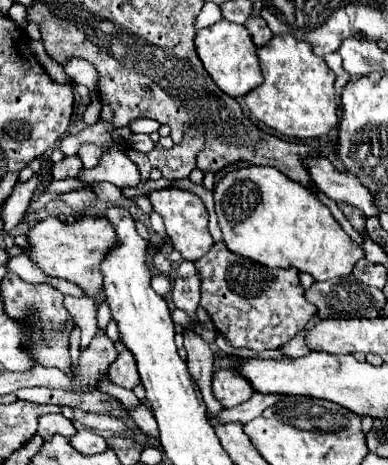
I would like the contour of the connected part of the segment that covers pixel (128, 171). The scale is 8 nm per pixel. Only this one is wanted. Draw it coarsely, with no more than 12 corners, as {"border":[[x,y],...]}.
{"border":[[111,142],[93,170],[81,170],[87,184],[139,186],[137,166]]}

